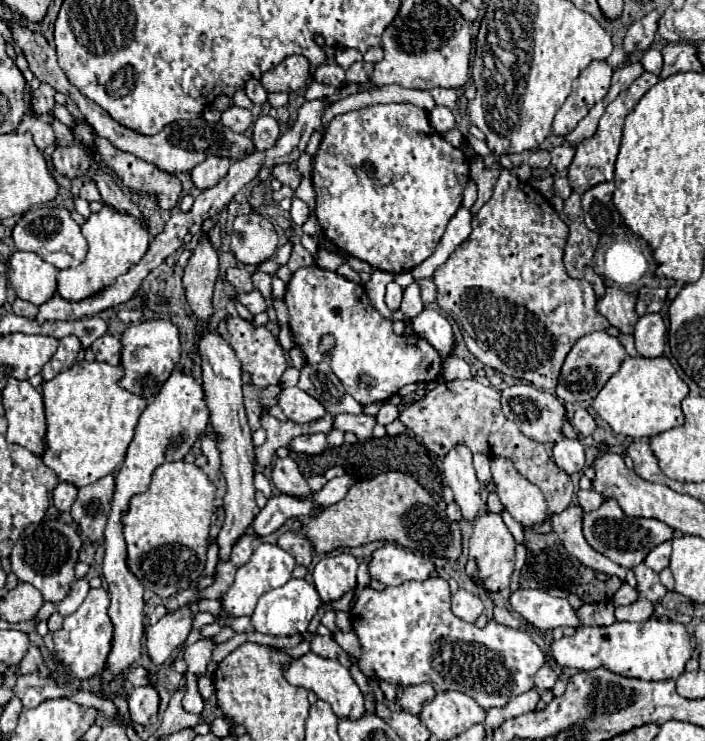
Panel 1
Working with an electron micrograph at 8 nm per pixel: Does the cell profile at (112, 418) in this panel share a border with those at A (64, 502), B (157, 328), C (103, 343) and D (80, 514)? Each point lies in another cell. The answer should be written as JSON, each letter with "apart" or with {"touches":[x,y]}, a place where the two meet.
{"A":{"touches":[71,484]},"B":{"touches":[129,390]},"C":{"touches":[107,362]},"D":{"touches":[96,480]}}

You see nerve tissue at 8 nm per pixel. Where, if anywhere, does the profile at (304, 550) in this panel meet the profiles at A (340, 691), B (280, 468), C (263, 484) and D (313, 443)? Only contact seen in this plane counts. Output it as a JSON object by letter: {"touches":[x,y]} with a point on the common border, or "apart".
{"A":"apart","B":"apart","C":"apart","D":"apart"}

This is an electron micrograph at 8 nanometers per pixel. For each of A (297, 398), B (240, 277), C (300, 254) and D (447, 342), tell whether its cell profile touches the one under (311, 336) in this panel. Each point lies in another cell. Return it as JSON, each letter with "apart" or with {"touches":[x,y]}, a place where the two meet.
{"A":"apart","B":"apart","C":{"touches":[302,266]},"D":{"touches":[429,344]}}

